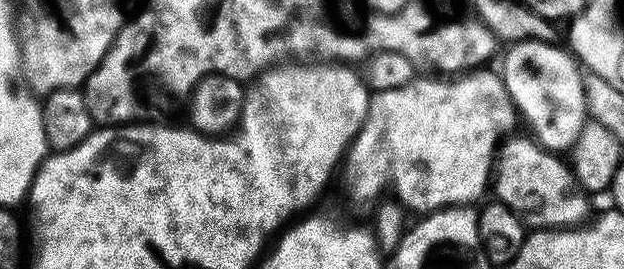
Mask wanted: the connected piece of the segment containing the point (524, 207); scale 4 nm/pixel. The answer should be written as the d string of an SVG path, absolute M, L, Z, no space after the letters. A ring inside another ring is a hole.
M531 136L504 138L494 158L491 188L496 188L495 200L516 214L525 226L537 229L566 229L587 222L589 194L580 188L569 162L553 150L544 148Z

